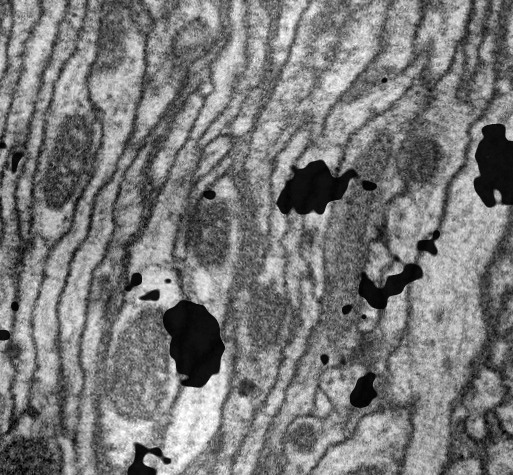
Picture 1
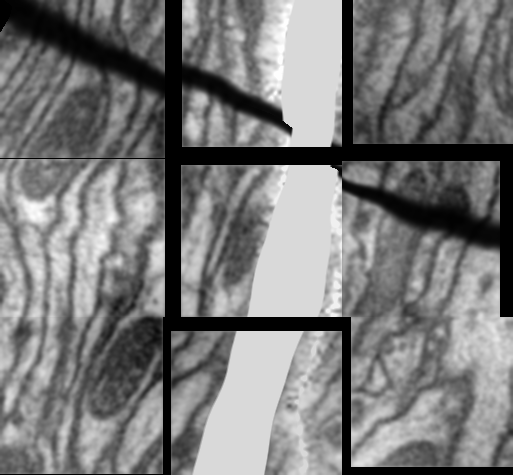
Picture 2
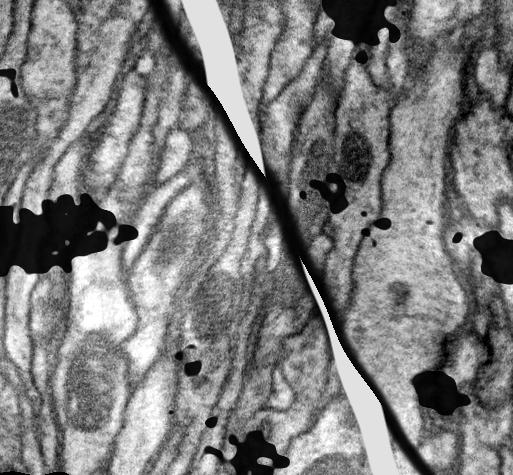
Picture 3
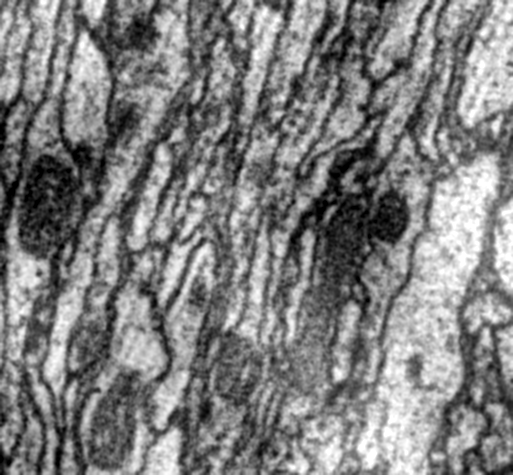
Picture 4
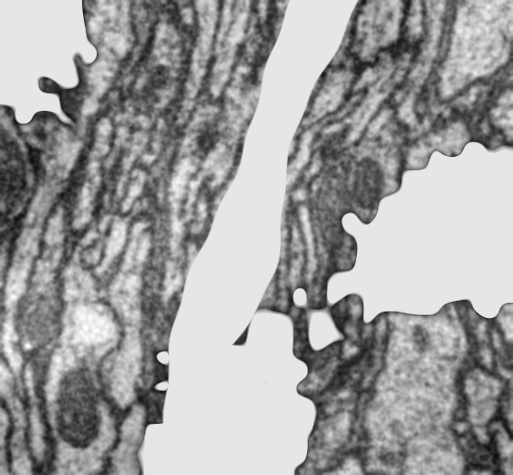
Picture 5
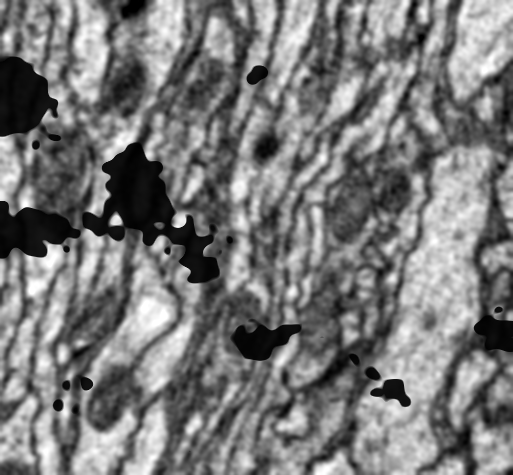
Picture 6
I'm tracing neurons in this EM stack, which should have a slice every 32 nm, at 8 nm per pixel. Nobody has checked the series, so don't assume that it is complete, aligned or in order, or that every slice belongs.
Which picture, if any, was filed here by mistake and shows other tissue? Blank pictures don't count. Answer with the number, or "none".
none

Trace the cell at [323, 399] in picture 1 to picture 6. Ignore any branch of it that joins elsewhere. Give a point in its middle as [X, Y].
[297, 420]

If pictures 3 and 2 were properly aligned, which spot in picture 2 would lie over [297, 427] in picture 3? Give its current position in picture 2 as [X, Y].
[387, 412]

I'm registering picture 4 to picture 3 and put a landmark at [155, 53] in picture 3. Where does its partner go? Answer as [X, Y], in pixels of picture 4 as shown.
[189, 126]

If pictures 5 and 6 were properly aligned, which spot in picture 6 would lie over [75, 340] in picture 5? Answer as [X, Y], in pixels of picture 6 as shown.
[130, 329]

